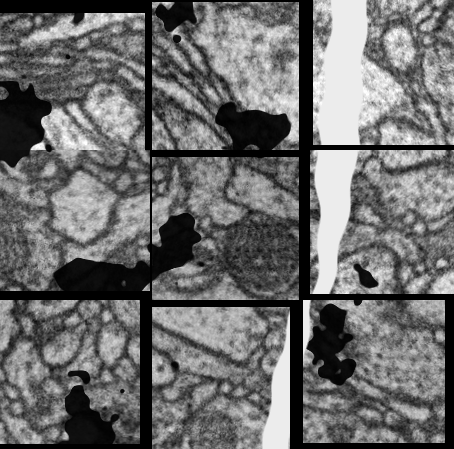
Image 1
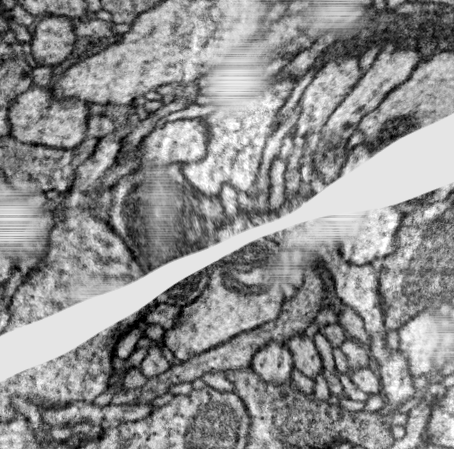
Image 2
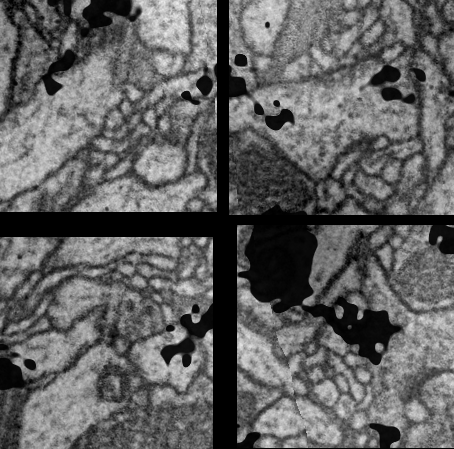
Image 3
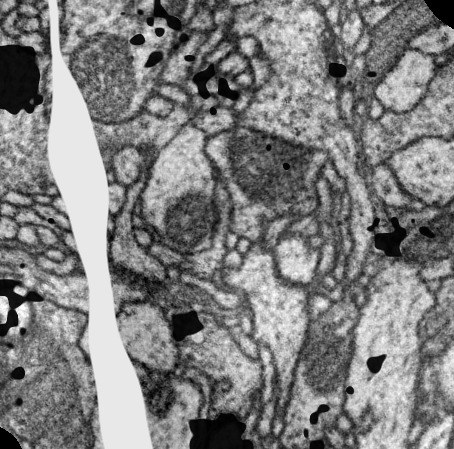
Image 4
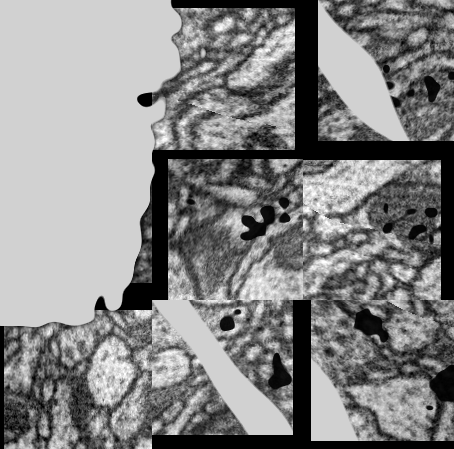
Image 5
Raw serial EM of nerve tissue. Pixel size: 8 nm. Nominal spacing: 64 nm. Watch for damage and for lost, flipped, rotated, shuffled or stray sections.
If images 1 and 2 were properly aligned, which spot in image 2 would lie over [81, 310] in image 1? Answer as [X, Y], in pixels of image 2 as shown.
[335, 331]

